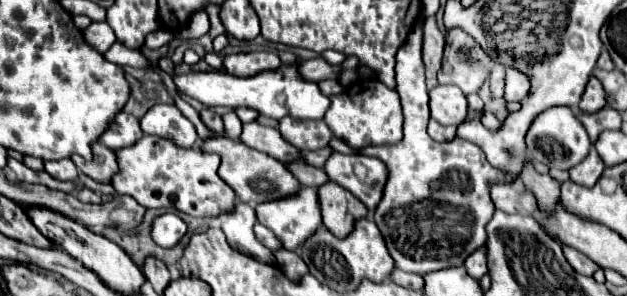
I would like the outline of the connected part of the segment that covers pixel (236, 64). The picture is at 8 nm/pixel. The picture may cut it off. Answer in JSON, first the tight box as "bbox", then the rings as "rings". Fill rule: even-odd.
{"bbox":[223,52,281,76],"rings":[[[249,52],[249,54],[229,54],[223,60],[223,66],[233,76],[253,76],[261,70],[275,70],[281,66],[281,60],[273,52]]]}

